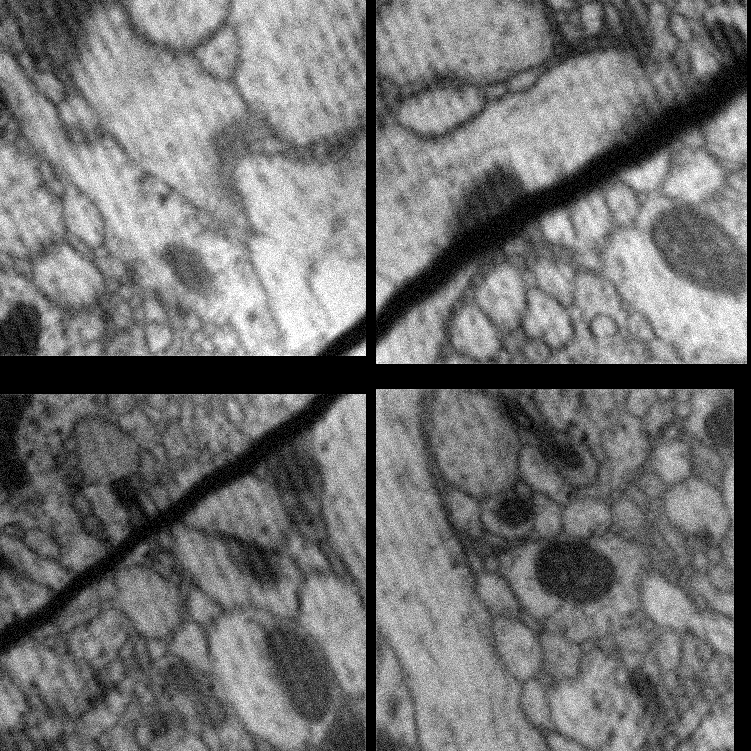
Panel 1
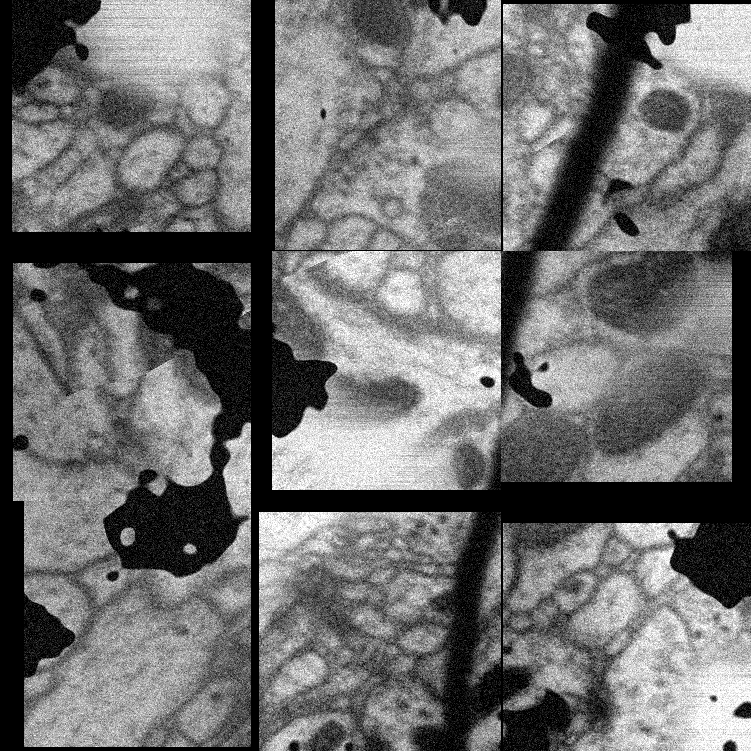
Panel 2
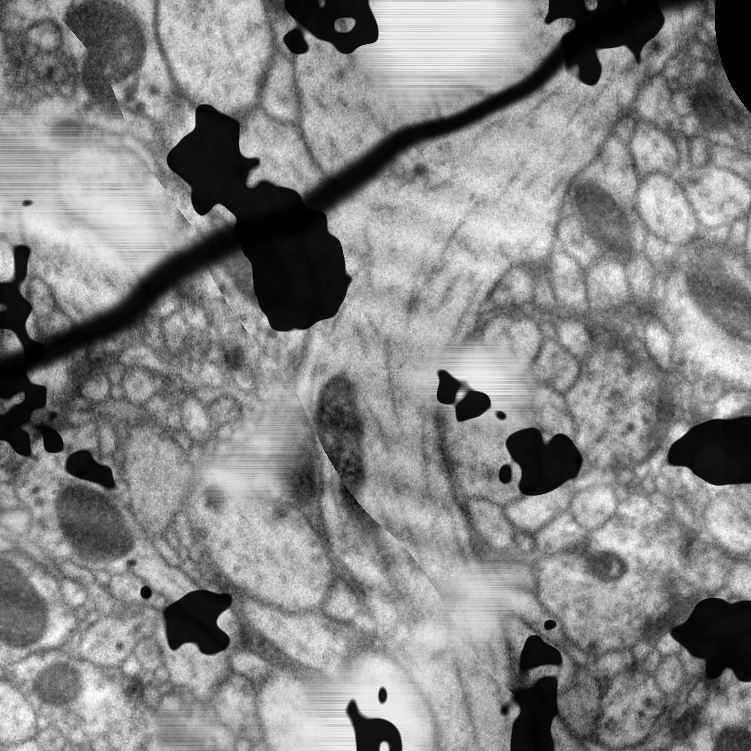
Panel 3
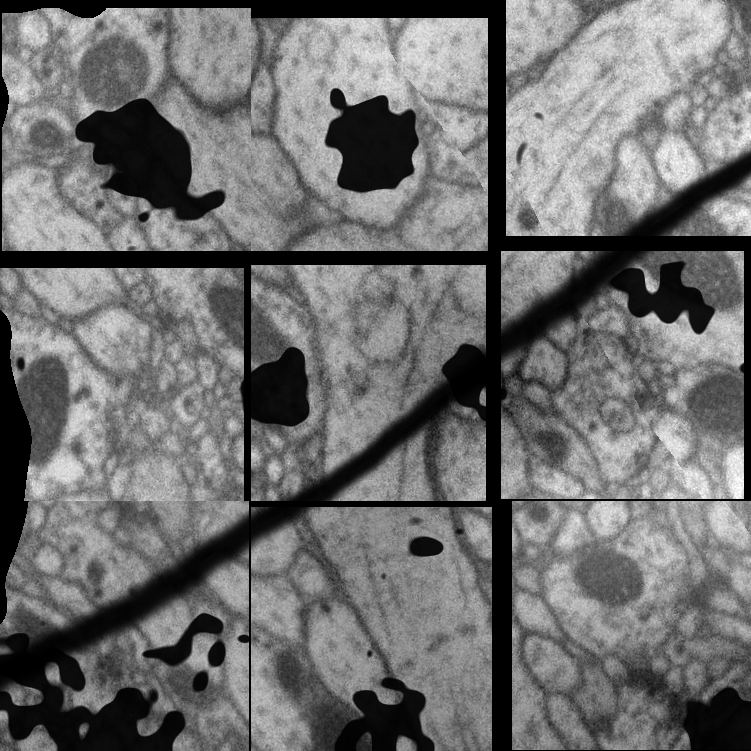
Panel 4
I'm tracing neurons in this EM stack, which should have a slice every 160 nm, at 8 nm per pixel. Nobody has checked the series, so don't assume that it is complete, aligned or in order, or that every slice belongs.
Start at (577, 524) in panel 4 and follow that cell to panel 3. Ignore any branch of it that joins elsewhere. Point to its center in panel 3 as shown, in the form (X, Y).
(563, 534)

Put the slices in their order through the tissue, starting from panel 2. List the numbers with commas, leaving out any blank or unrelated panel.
2, 1, 4, 3

